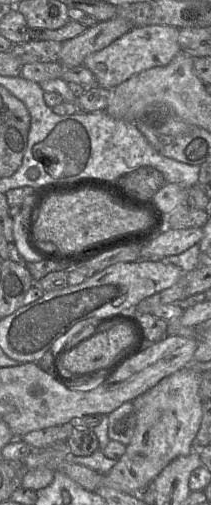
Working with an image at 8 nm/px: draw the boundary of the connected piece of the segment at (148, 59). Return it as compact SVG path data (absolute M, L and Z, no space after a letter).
M170 25L133 27L107 47L86 56L82 65L94 74L96 85L113 89L137 73L169 64L181 51L179 31Z

